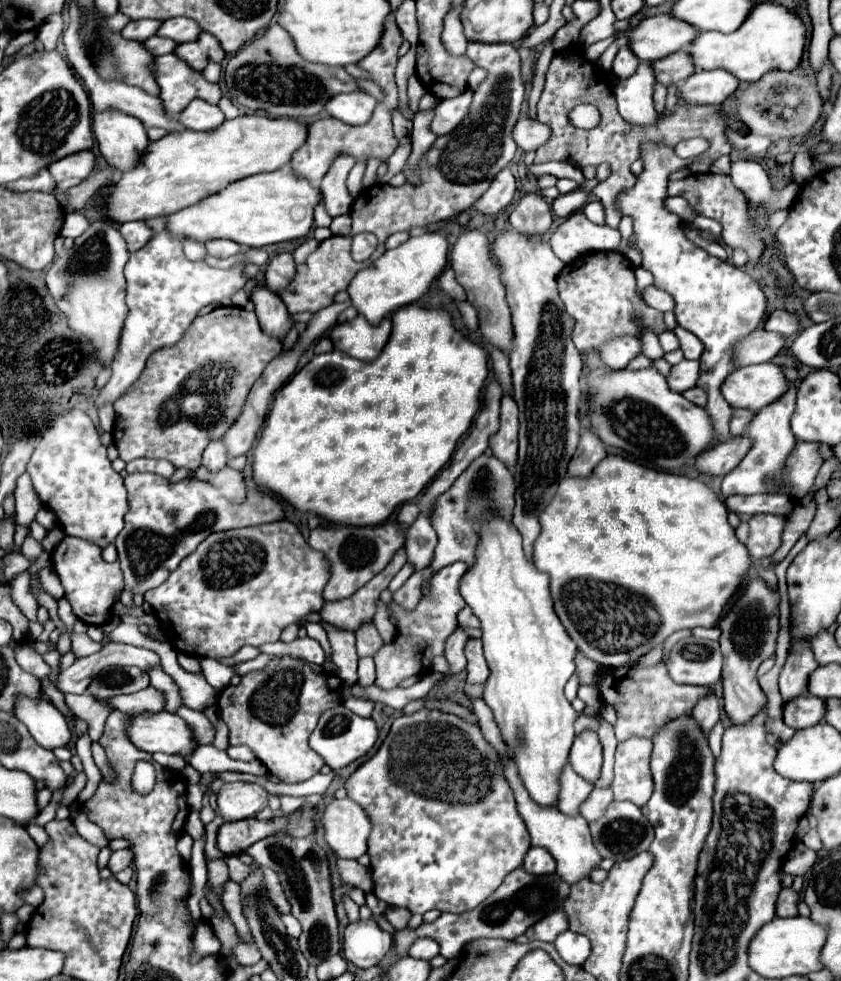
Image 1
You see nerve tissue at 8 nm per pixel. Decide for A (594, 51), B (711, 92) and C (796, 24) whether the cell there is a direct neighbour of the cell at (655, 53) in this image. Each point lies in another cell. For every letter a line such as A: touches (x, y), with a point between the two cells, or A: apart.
A: apart
B: apart
C: touches (694, 40)

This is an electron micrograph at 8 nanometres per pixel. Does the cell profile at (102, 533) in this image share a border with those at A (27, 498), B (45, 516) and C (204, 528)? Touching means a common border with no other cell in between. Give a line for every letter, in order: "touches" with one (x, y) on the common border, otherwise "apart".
A: touches (33, 487)
B: touches (53, 512)
C: touches (125, 511)

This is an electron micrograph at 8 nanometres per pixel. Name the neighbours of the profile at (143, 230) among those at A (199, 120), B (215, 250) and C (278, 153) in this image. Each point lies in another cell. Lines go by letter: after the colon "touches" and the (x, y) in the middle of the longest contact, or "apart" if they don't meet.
A: apart
B: apart
C: touches (132, 220)

